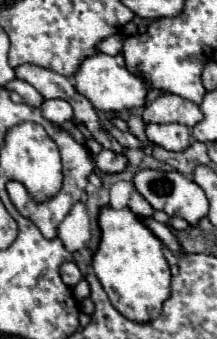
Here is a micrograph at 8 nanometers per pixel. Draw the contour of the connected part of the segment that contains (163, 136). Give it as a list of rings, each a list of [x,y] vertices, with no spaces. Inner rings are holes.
[[[146,124],[146,136],[172,152],[182,152],[190,146],[192,130],[184,124]]]

